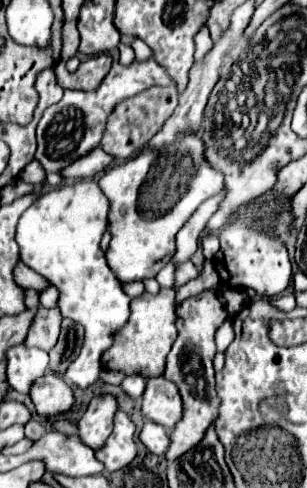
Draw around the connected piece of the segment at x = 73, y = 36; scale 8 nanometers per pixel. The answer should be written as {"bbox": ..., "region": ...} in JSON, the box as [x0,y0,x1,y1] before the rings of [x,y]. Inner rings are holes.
{"bbox":[60,21,80,62],"region":[[[76,21],[65,22],[62,28],[62,35],[63,31],[65,35],[65,42],[63,44],[63,47],[65,49],[64,52],[68,52],[68,54],[62,54],[63,51],[61,51],[60,59],[66,62],[66,60],[69,60],[70,58],[75,56],[75,53],[77,52],[79,46],[77,42],[80,42],[80,35],[77,29],[77,22]]]}

